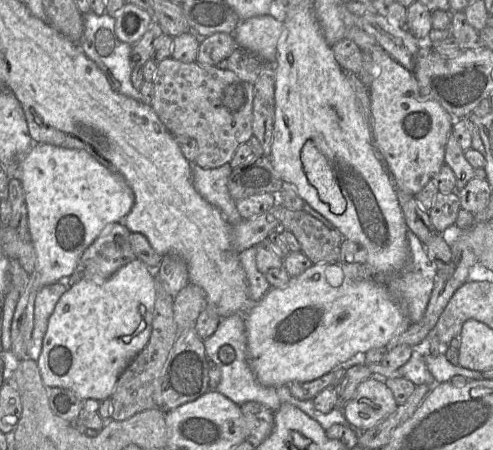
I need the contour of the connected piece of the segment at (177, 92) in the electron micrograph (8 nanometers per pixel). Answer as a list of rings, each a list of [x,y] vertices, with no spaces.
[[[166,58],[157,65],[152,83],[153,110],[174,137],[188,136],[197,142],[197,166],[213,169],[229,163],[238,146],[253,136],[254,86],[233,71]]]

